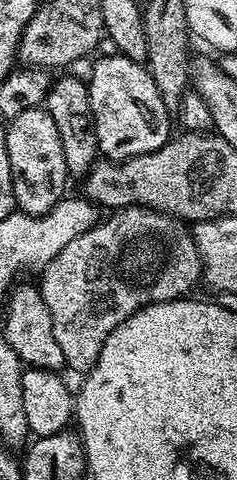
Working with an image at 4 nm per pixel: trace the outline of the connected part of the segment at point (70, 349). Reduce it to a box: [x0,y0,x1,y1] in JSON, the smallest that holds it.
[39,205,203,371]

